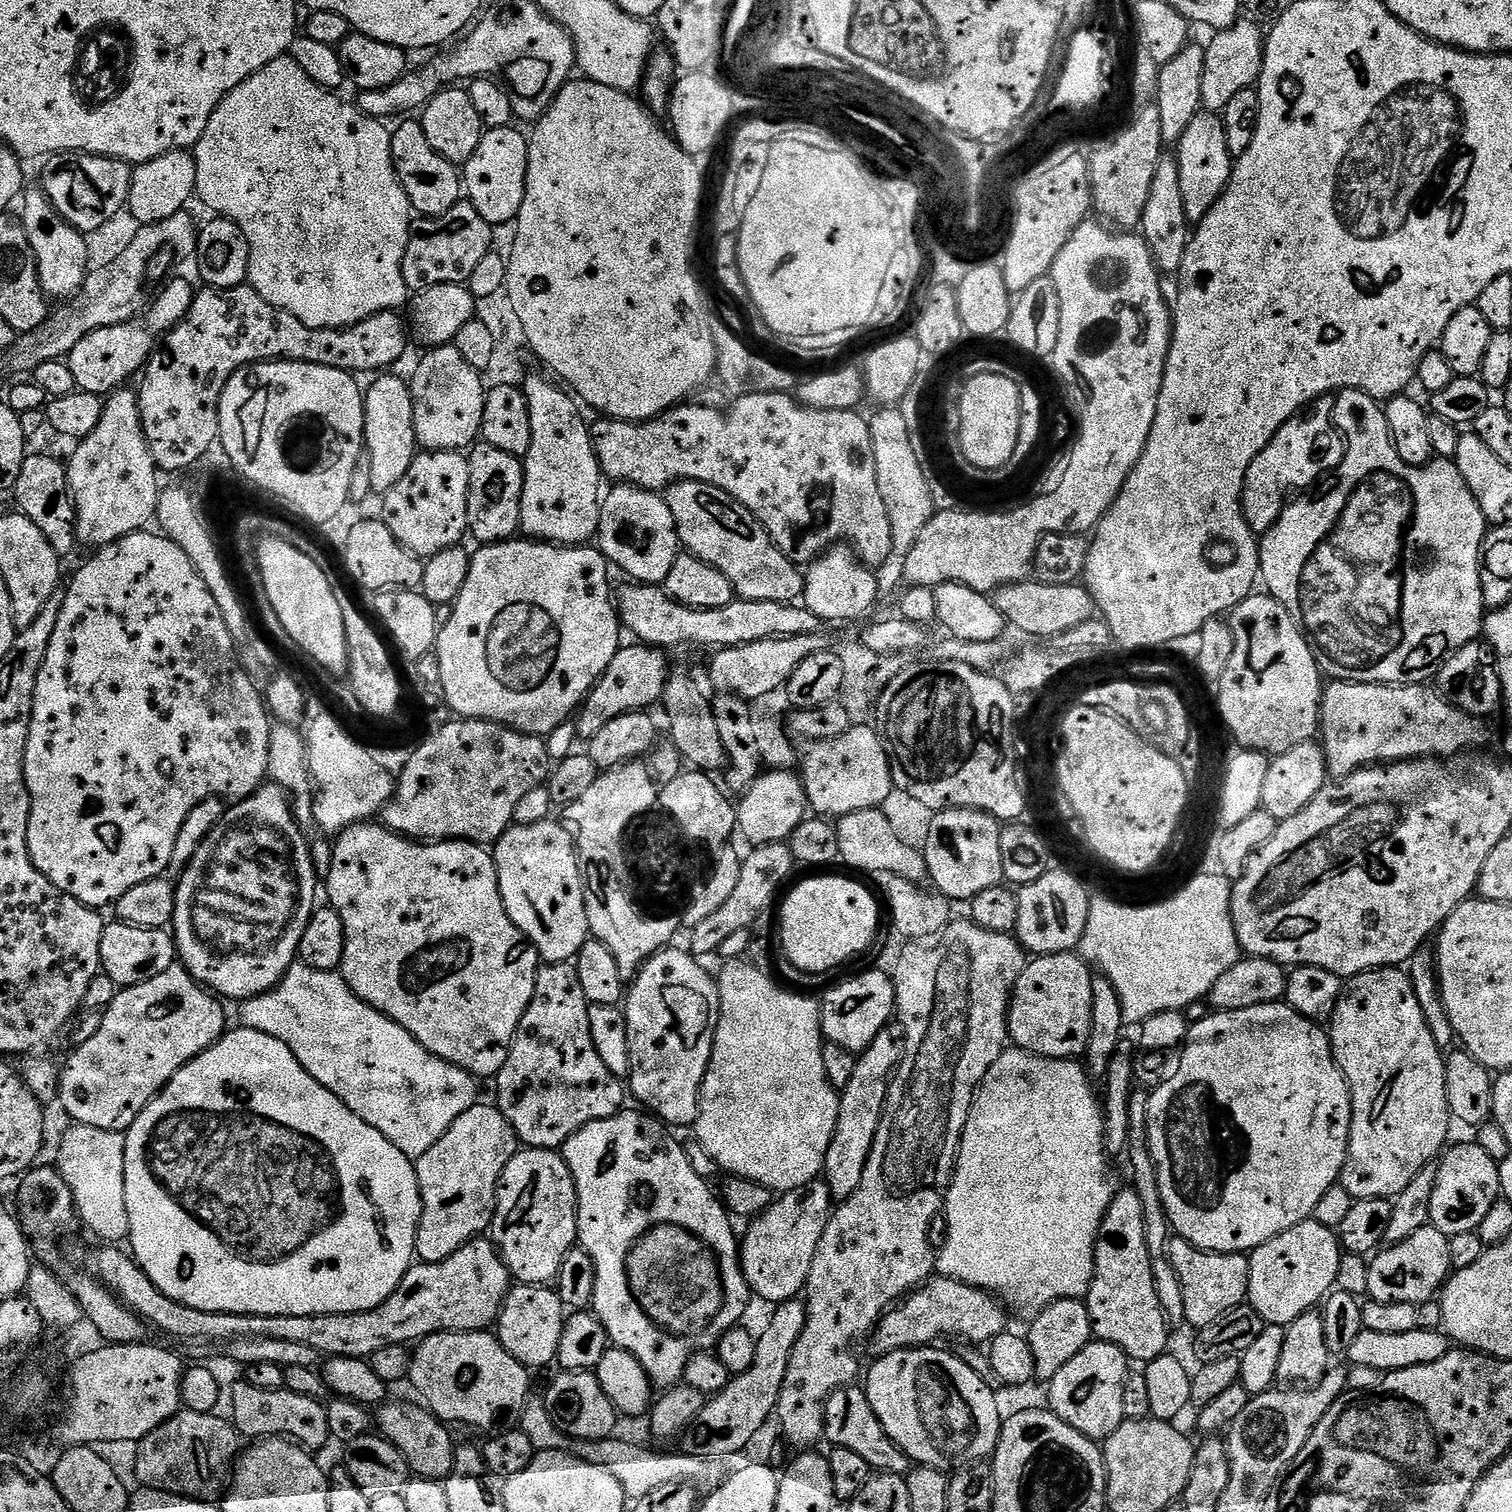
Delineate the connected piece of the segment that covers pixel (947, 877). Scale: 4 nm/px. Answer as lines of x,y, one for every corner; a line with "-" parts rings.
948,808
935,813
930,836
923,846
928,877
935,891
949,901
972,901
982,890
997,887
1004,880
1002,849
999,846
1001,821
973,808

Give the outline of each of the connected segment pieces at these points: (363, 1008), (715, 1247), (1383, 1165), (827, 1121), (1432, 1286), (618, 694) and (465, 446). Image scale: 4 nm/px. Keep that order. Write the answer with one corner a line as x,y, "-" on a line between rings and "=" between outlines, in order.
297,962
276,987
266,994
243,1001
239,1008
239,1023
243,1027
270,1034
278,1038
278,1042
286,1042
294,1058
302,1062
305,1070
318,1083
326,1086
326,1090
334,1093
350,1110
354,1110
362,1122
374,1126
374,1130
394,1142
394,1146
398,1146
398,1150
402,1150
402,1154
406,1154
413,1162
426,1154
426,1150
430,1150
430,1146
434,1146
434,1142
438,1142
438,1138
450,1130
458,1117
478,1103
477,1077
427,1052
407,1030
398,1026
398,1022
362,1002
362,998
350,990
339,971
314,970
=
621,1110
615,1116
595,1120
582,1126
582,1130
575,1132
564,1143
562,1155
576,1183
576,1217
578,1218
576,1238
579,1247
584,1248
586,1254
590,1254
596,1271
591,1311
602,1322
609,1341
615,1347
626,1350
631,1356
638,1358
638,1362
646,1370
648,1381
652,1383
653,1389
667,1390
683,1381
686,1362
695,1352
715,1349
720,1336
737,1327
743,1321
740,1319
748,1312
750,1289
740,1265
738,1232
736,1236
735,1230
732,1229
733,1217
724,1207
723,1199
717,1193
715,1196
712,1193
713,1185
702,1179
694,1171
694,1166
690,1166
687,1147
683,1143
680,1145
668,1133
671,1131
657,1117
644,1110
639,1110
640,1112
628,1111
=
1377,968
1370,972
1363,972
1361,976
1351,977
1349,986
1341,995
1338,1006
1334,1010
1330,1021
1330,1039
1332,1042
1332,1056
1336,1059
1336,1065
1348,1084
1348,1092
1352,1095
1352,1121
1350,1122
1350,1138
1348,1139
1348,1157
1344,1163
1344,1170
1340,1173
1339,1183
1351,1194
1353,1201
1369,1200
1392,1200
1414,1178
1418,1170
1422,1170
1427,1164
1433,1163
1445,1151
1448,1140
1448,1127
1454,1124
1452,1113
1448,1111
1448,1099
1446,1098
1446,1070
1444,1069
1445,1053
1434,1042
1434,1034
1430,1034
1430,1026
1426,1026
1426,1017
1422,1014
1422,1006
1418,1006
1418,994
1414,994
1412,977
1407,971
1395,968
=
743,959
725,963
724,969
718,972
720,986
720,1017
718,1030
714,1038
714,1050
710,1058
710,1066
706,1070
706,1078
702,1082
700,1095
700,1113
694,1125
695,1139
710,1154
710,1158
721,1170
733,1176
741,1176
747,1180
758,1182
762,1186
772,1189
773,1193
783,1194
793,1192
796,1188
804,1188
811,1184
824,1171
824,1155
832,1141
836,1123
840,1117
840,1097
837,1089
826,1078
826,1066
822,1066
822,1050
825,1041
822,1039
820,1026
820,1004
811,995
801,994
796,990
789,990
781,986
773,977
764,971
763,967
744,964
=
1429,1226
1414,1230
1414,1234
1402,1242
1381,1247
1368,1265
1368,1296
1378,1302
1410,1302
1414,1305
1433,1299
1443,1289
1453,1271
1448,1238
1442,1234
1442,1230
=
632,642
632,645
621,646
614,654
614,662
610,662
610,666
606,666
606,670
602,674
602,678
595,686
592,687
588,697
584,699
584,703
578,709
578,717
576,728
580,731
581,741
587,742
594,738
594,734
598,734
598,730
602,730
602,726
606,726
606,722
614,722
614,718
618,718
627,712
642,712
651,709
651,704
659,705
664,698
664,687
666,687
670,675
670,667
668,668
668,660
663,651
659,648
653,648
643,642
=
455,346
433,347
424,353
426,354
421,358
416,373
410,376
416,443
421,449
430,452
459,452
471,449
481,435
480,427
484,417
486,391
482,375
474,370
474,366
470,366
470,362
466,362
466,358
462,358

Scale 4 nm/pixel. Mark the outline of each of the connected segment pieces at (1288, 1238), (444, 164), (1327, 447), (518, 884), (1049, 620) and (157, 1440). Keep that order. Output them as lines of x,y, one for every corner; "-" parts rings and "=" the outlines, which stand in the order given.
1316,1219
1290,1226
1290,1230
1278,1234
1278,1238
1270,1238
1270,1242
1262,1242
1262,1246
1258,1246
1248,1256
1247,1303
1261,1316
1265,1325
1293,1324
1302,1314
1313,1311
1336,1288
1341,1255
1339,1235
1333,1229
1322,1226
=
408,118
397,128
391,129
392,157
398,178
406,190
412,203
413,213
421,217
441,216
446,214
455,204
462,200
462,172
457,165
452,164
434,146
430,146
430,138
426,138
426,130
419,119
=
1326,395
1302,409
1296,416
1291,416
1276,431
1266,450
1262,450
1262,454
1250,462
1250,470
1244,479
1243,501
1244,517
1253,532
1263,534
1271,530
1274,522
1278,522
1290,494
1311,489
1321,477
1331,473
1342,462
1346,441
1336,427
1335,405
1335,399
=
549,818
537,824
516,824
509,828
495,841
494,859
506,914
510,914
514,926
518,926
518,930
522,930
522,934
538,950
541,961
563,964
575,961
582,946
589,940
590,933
584,897
586,881
576,842
573,833
563,823
555,824
554,821
=
1039,579
1019,580
1016,584
1004,584
997,588
994,599
1002,610
1005,621
1012,628
1024,632
1025,637
1048,636
1055,638
1066,631
1093,619
1094,605
1087,587
1075,584
1042,584
=
181,1410
166,1421
162,1426
158,1426
158,1430
154,1430
147,1438
139,1441
137,1450
137,1482
140,1486
153,1492
169,1492
171,1496
186,1496
189,1500
202,1500
205,1502
220,1502
223,1501
229,1487
234,1465
242,1451
242,1437
236,1431
236,1425
232,1423
231,1419
220,1417
216,1412
189,1412

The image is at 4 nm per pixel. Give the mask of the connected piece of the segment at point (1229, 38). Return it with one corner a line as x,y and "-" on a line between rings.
1241,18
1237,20
1234,26
1229,28
1219,29
1215,34
1216,37
1212,41
1207,41
1204,53
1206,54
1206,70
1204,71
1204,77
1202,78
1202,105
1207,111
1214,112
1217,114
1223,113
1226,102
1230,102
1230,98
1234,98
1234,94
1238,94
1241,90
1246,90
1247,88
1253,87
1259,81
1260,75
1262,74
1262,66
1264,65
1264,45
1266,43
1266,32
1265,29
1260,29
1261,25
1257,23
1255,19
1252,18

